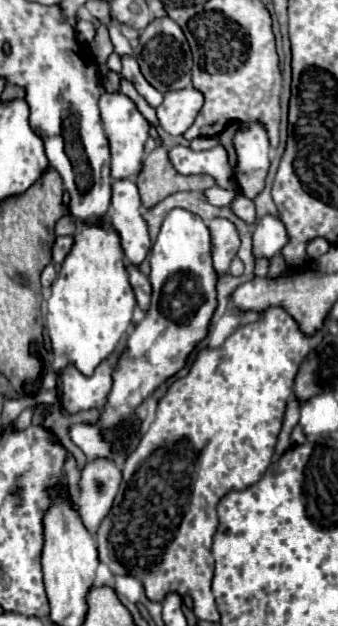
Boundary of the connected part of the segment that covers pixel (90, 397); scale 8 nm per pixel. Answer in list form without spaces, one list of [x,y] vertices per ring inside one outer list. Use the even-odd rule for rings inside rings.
[[[124,344],[110,354],[92,376],[84,376],[72,364],[60,372],[60,392],[62,392],[62,408],[70,414],[90,410],[90,408],[104,408],[106,398],[112,390],[112,374],[118,366],[118,360],[124,352]]]

